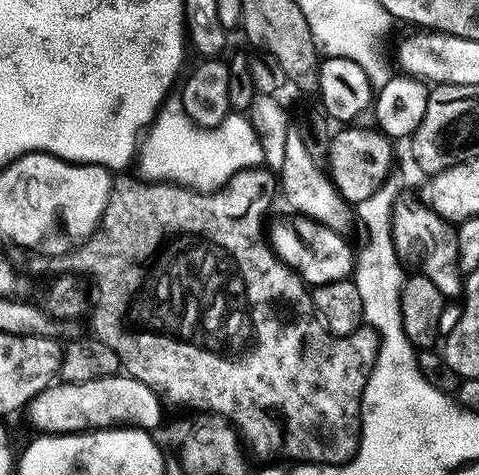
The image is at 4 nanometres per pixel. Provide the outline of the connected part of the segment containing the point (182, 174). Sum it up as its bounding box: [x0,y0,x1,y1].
[138,95,265,193]

